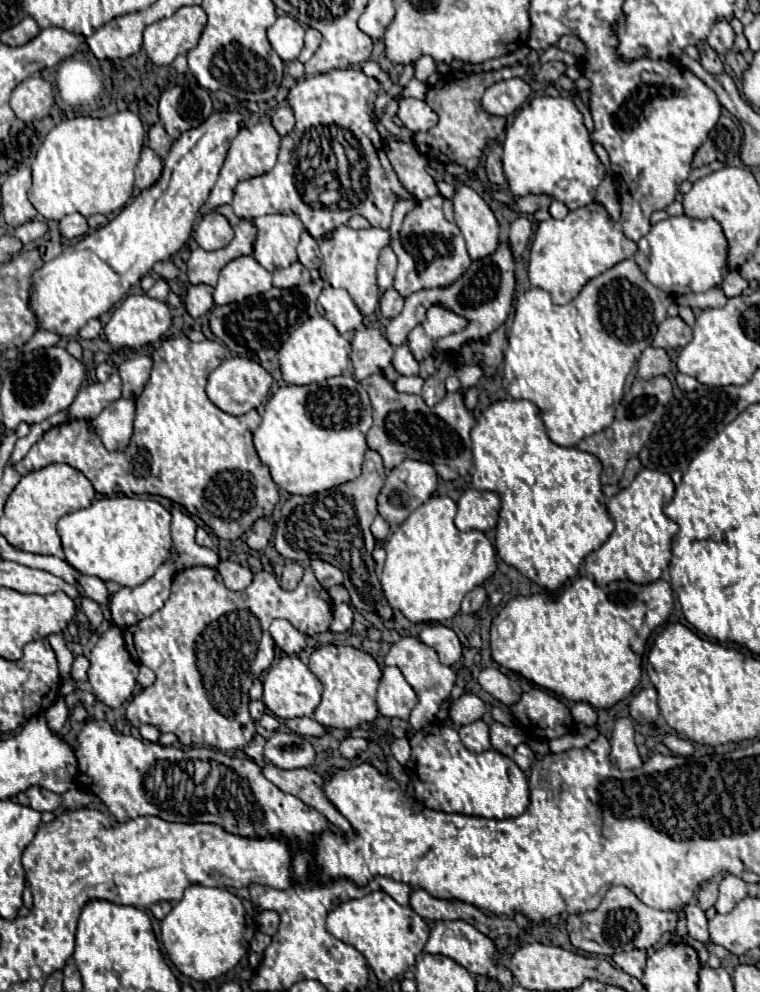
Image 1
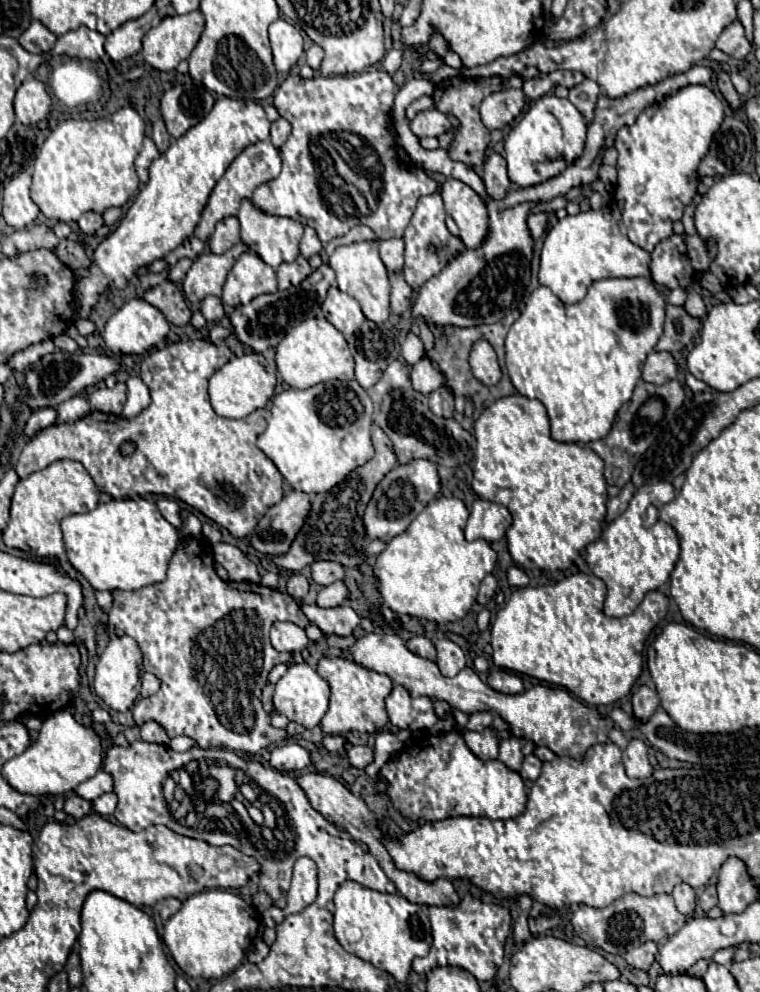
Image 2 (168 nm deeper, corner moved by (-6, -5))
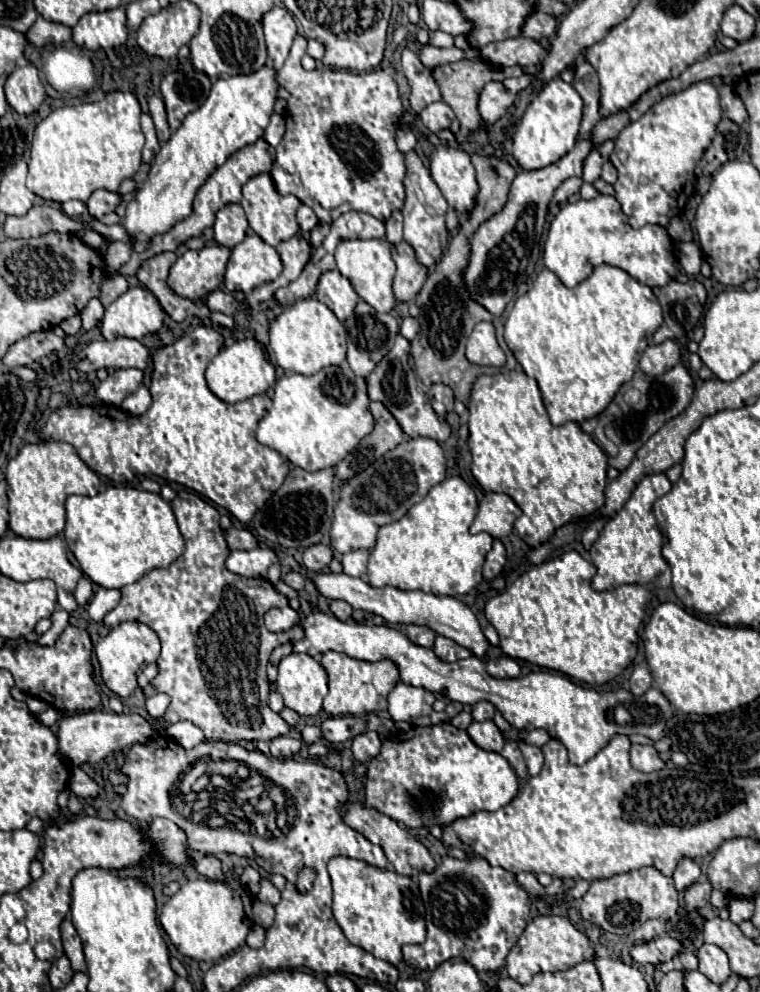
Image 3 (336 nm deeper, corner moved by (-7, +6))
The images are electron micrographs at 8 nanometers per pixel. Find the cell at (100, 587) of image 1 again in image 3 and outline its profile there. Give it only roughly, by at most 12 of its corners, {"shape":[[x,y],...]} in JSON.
{"shape":[[99,587],[89,603],[93,621],[101,621],[121,599],[119,589]]}

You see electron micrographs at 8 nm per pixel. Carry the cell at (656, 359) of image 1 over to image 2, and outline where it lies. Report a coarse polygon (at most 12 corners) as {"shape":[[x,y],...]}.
{"shape":[[650,352],[642,380],[666,384],[678,374],[670,352]]}

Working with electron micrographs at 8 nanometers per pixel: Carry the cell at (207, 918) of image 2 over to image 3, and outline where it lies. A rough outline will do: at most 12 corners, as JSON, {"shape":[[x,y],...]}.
{"shape":[[187,881],[159,923],[181,955],[217,961],[245,945],[253,899]]}

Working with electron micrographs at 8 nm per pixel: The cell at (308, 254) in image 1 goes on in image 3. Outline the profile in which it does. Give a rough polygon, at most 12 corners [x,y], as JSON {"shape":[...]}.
{"shape":[[301,205],[297,211],[303,235],[317,225],[317,215],[311,207]]}

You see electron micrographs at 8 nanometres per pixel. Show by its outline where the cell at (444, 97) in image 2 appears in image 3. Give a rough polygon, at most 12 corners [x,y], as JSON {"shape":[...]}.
{"shape":[[479,61],[433,69],[443,101],[461,129],[457,143],[483,123],[477,99],[485,83],[503,73]]}

